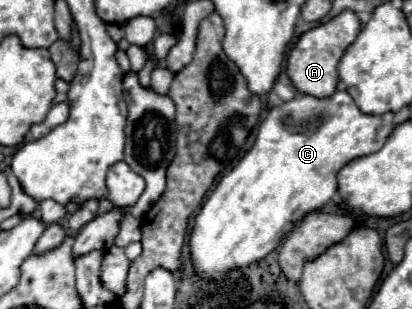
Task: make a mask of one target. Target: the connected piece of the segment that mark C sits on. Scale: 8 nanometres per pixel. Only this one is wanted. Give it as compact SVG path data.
M344 100L336 116L320 120L314 132L290 132L280 110L260 124L254 146L218 182L190 236L190 254L196 272L216 280L224 272L248 266L270 254L278 242L308 212L320 210L338 190L338 170L358 156L378 152L394 130L394 114L364 114L354 100Z

